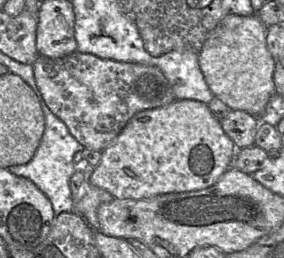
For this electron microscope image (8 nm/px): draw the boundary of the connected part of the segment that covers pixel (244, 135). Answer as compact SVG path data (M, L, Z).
M230 110L219 122L224 132L236 145L236 149L254 145L255 133L259 126L257 116L241 110Z

